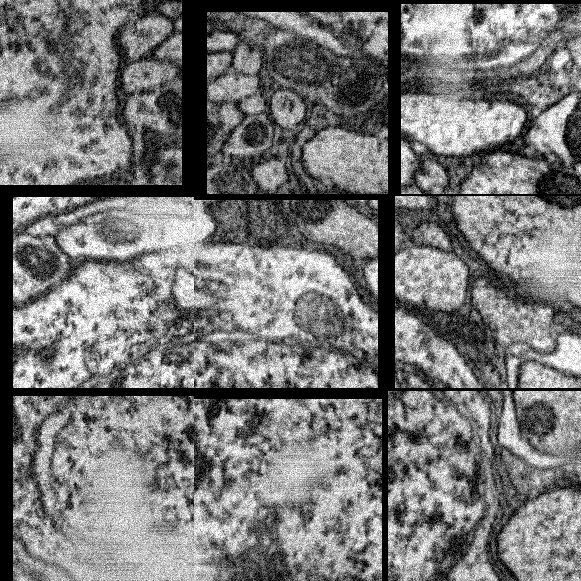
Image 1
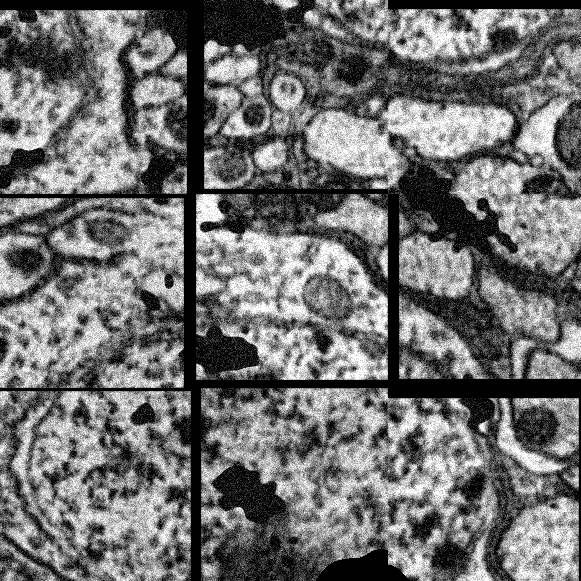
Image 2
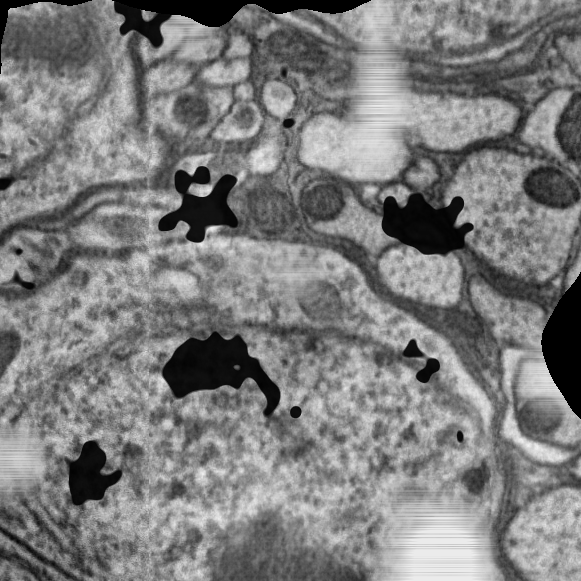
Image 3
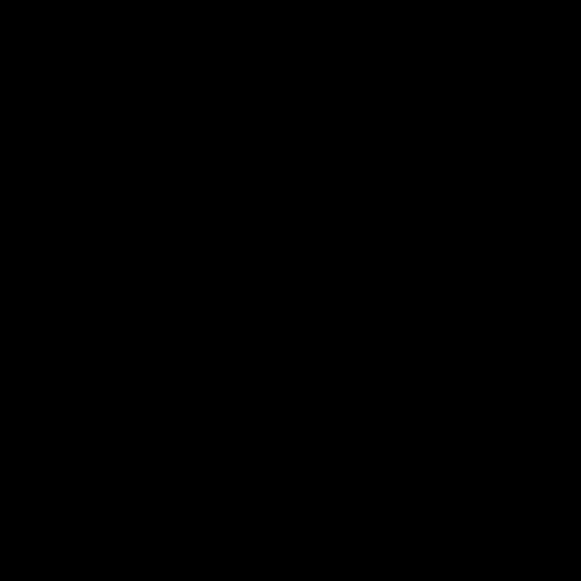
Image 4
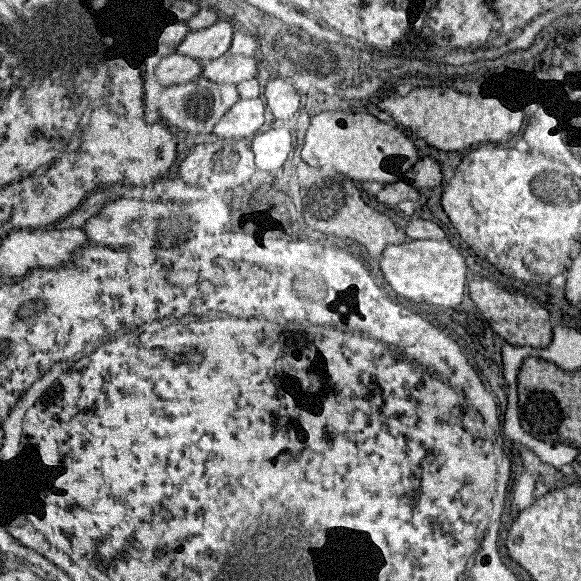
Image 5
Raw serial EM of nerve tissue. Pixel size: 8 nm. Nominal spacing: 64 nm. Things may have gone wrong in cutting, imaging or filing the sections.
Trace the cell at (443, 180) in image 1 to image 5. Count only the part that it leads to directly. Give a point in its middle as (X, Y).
(426, 175)

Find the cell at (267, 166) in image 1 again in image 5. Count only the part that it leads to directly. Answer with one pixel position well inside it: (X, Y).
(270, 148)

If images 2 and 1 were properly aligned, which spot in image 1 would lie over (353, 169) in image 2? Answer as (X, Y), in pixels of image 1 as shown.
(356, 185)

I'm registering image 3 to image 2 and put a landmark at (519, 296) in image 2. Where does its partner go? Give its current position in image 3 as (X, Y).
(508, 305)

